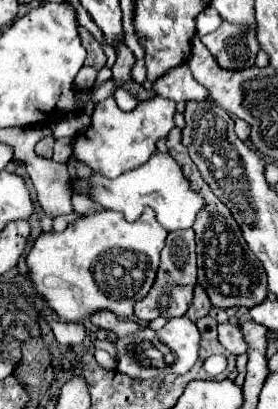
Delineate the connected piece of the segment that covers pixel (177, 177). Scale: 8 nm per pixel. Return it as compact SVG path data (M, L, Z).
M154 151L154 155L150 155L150 159L144 165L140 165L132 171L126 171L116 179L108 179L102 173L92 173L90 179L94 179L94 181L88 183L88 187L82 191L82 195L90 197L104 209L122 213L126 221L136 221L142 215L142 209L152 207L158 223L164 229L178 231L178 229L192 227L196 221L196 215L206 207L204 197L190 187L190 181L184 177L182 167L174 161L174 157L170 153Z

